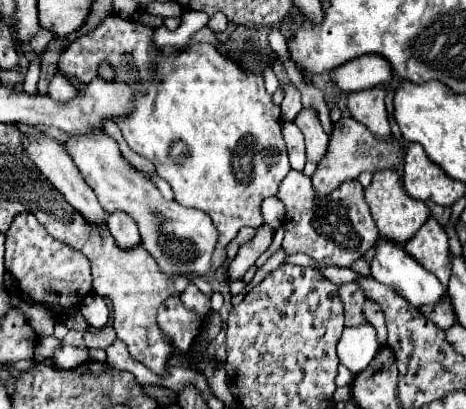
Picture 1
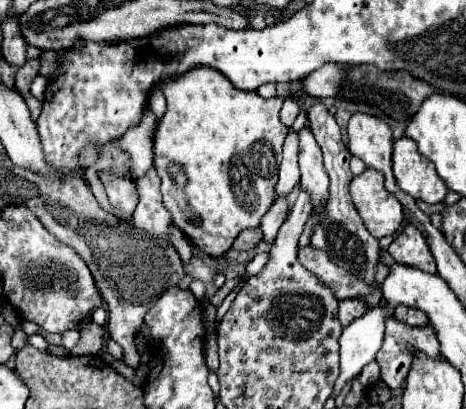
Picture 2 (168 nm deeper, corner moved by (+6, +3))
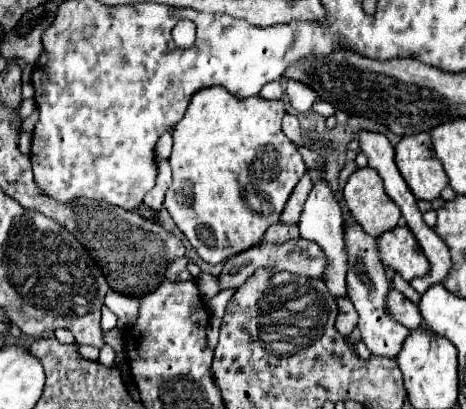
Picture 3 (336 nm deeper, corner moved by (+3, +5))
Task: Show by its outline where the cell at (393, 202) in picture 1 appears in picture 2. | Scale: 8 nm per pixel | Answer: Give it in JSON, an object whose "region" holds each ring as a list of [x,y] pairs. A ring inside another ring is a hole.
{"region":[[[366,168],[350,182],[350,194],[368,232],[374,238],[394,236],[404,220],[404,208],[394,194],[384,188],[384,176]]]}

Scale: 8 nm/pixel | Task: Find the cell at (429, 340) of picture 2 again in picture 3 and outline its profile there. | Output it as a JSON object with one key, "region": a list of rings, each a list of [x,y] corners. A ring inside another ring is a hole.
{"region":[[[353,222],[351,226],[345,226],[345,242],[349,250],[349,278],[347,278],[349,300],[359,312],[357,328],[361,330],[363,342],[367,344],[371,354],[395,358],[405,336],[409,334],[409,328],[389,320],[389,314],[385,314],[385,296],[389,292],[389,282],[385,276],[385,268],[377,258],[377,242],[375,238],[365,234],[357,222]]]}

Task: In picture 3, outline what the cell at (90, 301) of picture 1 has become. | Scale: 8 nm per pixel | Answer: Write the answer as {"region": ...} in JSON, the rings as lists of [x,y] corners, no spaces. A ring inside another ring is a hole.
{"region":[[[103,306],[103,318],[101,318],[101,328],[103,328],[103,332],[109,332],[109,330],[113,330],[113,328],[117,328],[117,316],[107,308],[107,306]]]}

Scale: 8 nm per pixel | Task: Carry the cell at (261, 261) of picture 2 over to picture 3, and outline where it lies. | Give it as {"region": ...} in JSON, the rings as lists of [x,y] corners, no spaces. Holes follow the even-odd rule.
{"region":[[[227,289],[225,292],[219,292],[217,296],[213,296],[213,298],[207,302],[207,306],[209,306],[211,314],[213,314],[213,316],[217,316],[217,318],[221,318],[221,316],[223,316],[223,312],[225,312],[225,304],[229,302],[229,298],[231,298],[234,293],[235,289]]]}

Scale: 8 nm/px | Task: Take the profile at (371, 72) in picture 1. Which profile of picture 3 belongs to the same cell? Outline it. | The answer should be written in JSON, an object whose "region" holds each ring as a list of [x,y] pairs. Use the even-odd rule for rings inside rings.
{"region":[[[295,80],[283,82],[283,90],[285,90],[293,110],[297,110],[297,112],[309,112],[313,102],[317,100],[317,94],[311,88],[305,88],[305,84],[297,84]]]}

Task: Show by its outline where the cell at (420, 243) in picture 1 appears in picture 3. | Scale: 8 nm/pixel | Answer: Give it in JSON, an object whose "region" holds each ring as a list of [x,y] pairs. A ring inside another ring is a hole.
{"region":[[[397,226],[389,232],[383,232],[377,238],[377,246],[379,260],[383,262],[383,266],[393,268],[407,282],[411,282],[417,276],[425,276],[425,272],[429,272],[429,262],[425,260],[425,256],[421,256],[417,240],[413,240],[409,228]]]}

